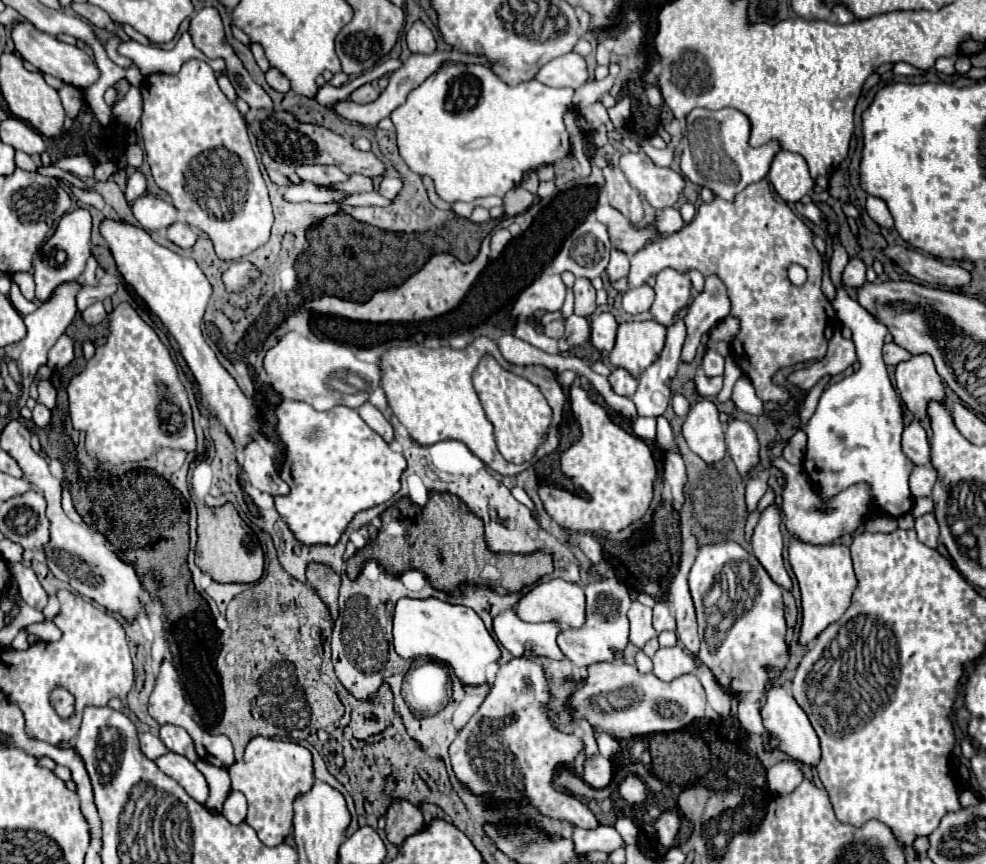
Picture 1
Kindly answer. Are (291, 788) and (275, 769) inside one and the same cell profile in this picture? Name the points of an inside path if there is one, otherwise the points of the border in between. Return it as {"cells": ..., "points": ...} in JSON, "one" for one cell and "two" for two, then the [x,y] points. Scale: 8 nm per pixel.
{"cells":"one","points":[[286,778]]}

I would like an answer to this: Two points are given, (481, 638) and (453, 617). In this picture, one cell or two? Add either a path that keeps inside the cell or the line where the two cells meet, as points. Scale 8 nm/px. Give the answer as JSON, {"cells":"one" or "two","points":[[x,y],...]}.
{"cells":"one","points":[[467,629]]}

